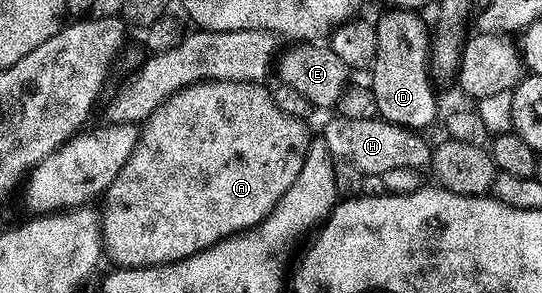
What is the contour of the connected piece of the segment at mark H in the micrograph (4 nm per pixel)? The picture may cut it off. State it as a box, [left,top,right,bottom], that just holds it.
[321,115,432,175]

